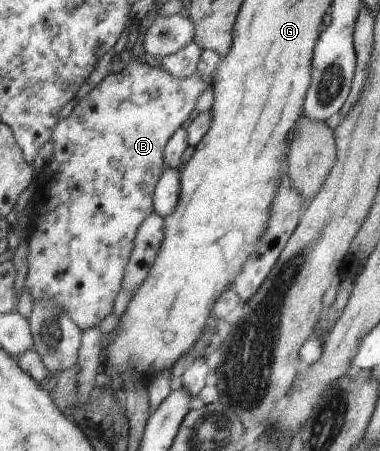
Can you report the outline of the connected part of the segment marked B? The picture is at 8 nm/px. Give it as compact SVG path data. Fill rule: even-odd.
M131 61L125 65L122 71L109 72L92 89L86 89L71 113L60 120L58 127L53 130L53 154L51 156L53 162L49 164L49 168L45 168L45 172L41 176L41 182L37 184L37 194L33 194L30 211L32 229L28 238L28 252L25 253L29 259L29 262L27 262L29 272L27 272L27 282L25 284L31 292L31 296L33 296L33 302L51 302L51 304L61 306L63 310L67 310L71 320L75 320L75 324L78 324L79 328L83 330L97 328L113 312L117 294L123 287L123 278L125 278L127 266L135 248L135 238L137 238L139 228L147 220L147 216L151 216L154 212L154 194L159 180L162 179L163 168L166 166L165 148L175 132L189 120L191 112L197 106L197 100L199 100L201 92L211 87L211 82L212 79L205 80L203 76L199 76L199 72L195 73L195 76L187 78L187 80L181 80L181 78L169 76L166 69L161 67L150 66L145 61Z

